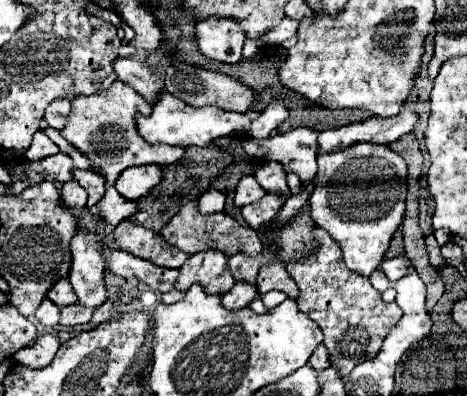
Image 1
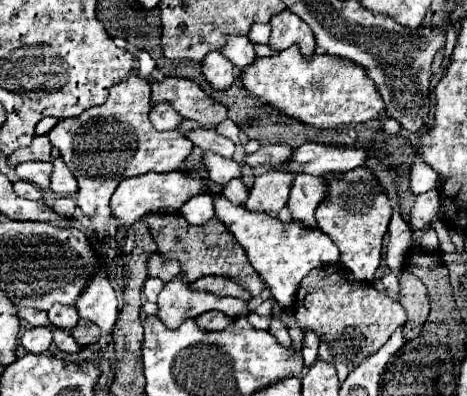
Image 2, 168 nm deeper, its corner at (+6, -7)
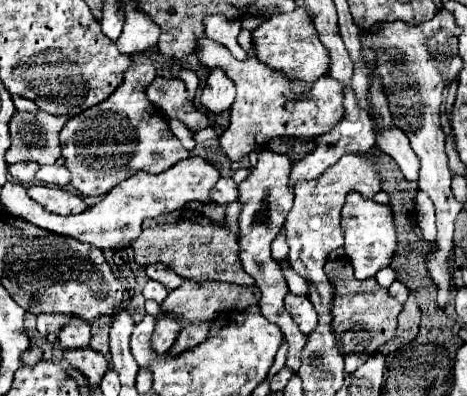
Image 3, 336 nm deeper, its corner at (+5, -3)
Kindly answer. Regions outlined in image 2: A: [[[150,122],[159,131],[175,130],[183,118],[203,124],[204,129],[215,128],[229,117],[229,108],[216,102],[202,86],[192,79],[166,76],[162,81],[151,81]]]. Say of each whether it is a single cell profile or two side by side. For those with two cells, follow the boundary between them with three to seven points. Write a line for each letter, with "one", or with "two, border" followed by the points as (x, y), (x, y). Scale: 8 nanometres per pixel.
A: two, border (152, 101), (166, 101), (183, 117)

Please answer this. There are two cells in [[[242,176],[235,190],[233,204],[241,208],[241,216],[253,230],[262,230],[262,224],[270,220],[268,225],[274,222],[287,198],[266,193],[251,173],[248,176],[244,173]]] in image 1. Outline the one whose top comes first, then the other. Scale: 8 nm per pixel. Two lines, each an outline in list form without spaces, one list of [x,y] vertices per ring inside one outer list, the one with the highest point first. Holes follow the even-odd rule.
[[[244,173],[242,176],[239,180],[240,182],[237,184],[238,187],[235,190],[233,199],[233,204],[238,208],[253,204],[257,200],[261,200],[264,194],[267,194],[263,188],[260,187],[260,184],[258,184],[253,174],[248,173],[248,176],[246,176],[246,173]]]
[[[264,194],[261,200],[242,207],[241,216],[253,230],[262,230],[264,228],[262,224],[266,224],[270,220],[271,223],[268,225],[274,222],[275,216],[278,215],[286,200],[287,198],[278,194]]]

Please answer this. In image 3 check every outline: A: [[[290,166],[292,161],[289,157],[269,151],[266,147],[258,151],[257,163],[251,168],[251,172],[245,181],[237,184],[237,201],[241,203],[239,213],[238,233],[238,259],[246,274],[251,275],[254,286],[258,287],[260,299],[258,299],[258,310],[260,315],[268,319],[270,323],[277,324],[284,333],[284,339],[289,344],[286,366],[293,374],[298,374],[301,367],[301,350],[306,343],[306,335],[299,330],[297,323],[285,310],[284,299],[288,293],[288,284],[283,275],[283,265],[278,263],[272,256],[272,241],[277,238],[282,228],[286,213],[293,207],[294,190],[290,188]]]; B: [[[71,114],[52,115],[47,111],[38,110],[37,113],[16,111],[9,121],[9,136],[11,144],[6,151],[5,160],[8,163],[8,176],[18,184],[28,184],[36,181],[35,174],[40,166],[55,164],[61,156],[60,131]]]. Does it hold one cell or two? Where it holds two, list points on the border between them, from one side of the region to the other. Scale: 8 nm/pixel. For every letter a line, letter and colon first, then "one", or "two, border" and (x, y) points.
A: one
B: two, border (8, 165), (21, 161), (33, 161), (40, 165)

